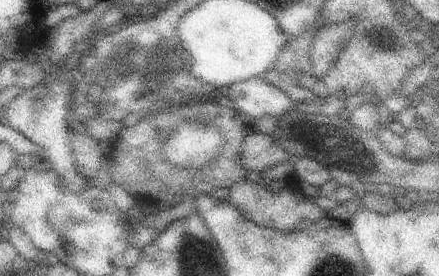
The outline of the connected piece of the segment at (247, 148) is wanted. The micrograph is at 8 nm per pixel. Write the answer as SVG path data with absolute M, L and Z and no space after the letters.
M251 129L239 147L239 159L245 171L261 171L271 167L277 161L289 161L289 155L277 147L267 135L263 135L257 129Z

